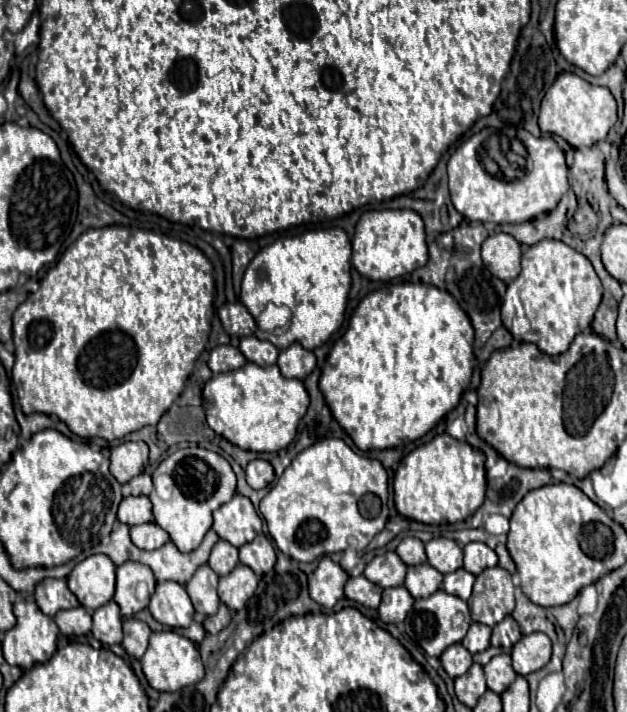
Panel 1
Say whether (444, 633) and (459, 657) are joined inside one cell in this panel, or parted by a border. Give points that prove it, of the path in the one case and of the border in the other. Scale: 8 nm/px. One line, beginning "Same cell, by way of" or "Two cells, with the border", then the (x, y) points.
Two cells, with the border (439, 658), (442, 655), (442, 652), (446, 650), (446, 648), (449, 648), (450, 646), (452, 646), (452, 644), (461, 643)

